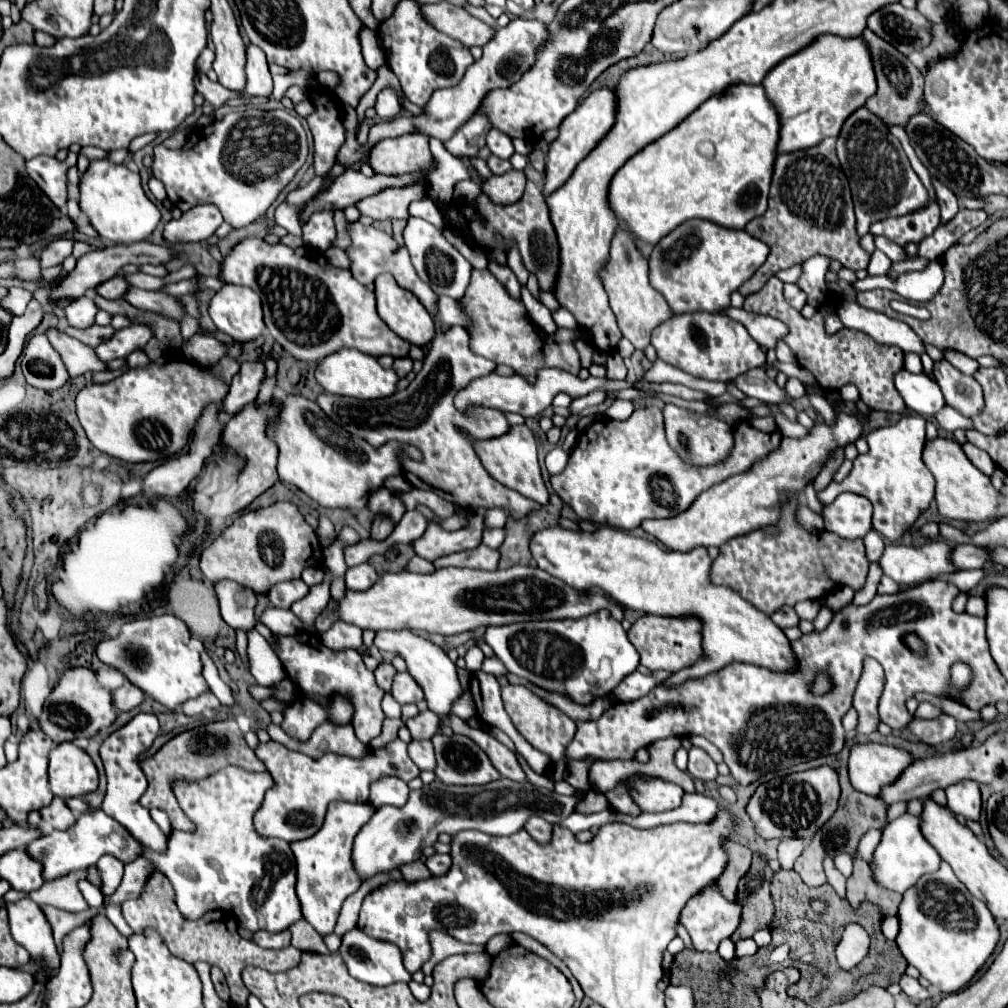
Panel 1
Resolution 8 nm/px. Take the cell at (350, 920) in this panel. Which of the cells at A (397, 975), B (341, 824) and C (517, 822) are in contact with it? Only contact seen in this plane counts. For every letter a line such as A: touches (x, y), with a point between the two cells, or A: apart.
A: touches (348, 931)
B: touches (343, 902)
C: touches (379, 874)

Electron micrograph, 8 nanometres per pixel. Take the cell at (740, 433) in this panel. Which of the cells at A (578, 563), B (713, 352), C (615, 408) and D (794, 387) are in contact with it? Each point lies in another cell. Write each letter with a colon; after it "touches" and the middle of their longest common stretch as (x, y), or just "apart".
A: touches (616, 527)
B: apart
C: touches (618, 419)
D: apart

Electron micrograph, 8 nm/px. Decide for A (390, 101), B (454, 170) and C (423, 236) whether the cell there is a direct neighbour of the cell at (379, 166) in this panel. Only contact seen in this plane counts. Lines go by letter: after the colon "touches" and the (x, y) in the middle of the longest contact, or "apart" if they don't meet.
A: apart
B: touches (429, 149)
C: apart

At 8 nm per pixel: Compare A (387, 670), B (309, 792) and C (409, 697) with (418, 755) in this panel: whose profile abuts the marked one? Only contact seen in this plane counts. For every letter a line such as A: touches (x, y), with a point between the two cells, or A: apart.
A: apart
B: touches (412, 759)
C: apart

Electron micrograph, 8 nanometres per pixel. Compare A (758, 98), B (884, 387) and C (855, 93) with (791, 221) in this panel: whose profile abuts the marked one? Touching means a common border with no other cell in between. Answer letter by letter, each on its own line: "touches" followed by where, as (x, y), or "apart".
A: touches (768, 193)
B: touches (761, 286)
C: touches (807, 147)

